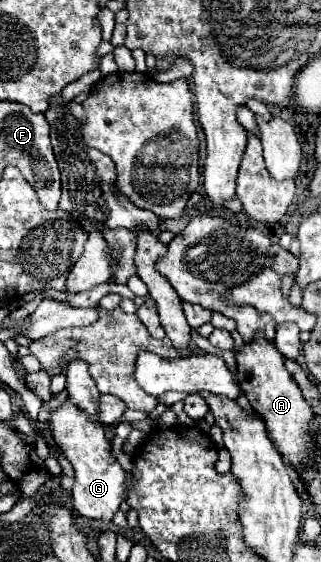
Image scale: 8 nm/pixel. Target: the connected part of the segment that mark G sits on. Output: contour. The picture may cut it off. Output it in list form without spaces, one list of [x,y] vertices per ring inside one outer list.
[[[65,401],[59,409],[51,413],[49,427],[57,447],[65,453],[75,469],[75,485],[73,485],[73,507],[81,517],[95,521],[111,521],[119,511],[119,505],[127,497],[125,479],[127,473],[117,463],[111,445],[103,435],[103,425],[97,421],[89,421],[73,403]]]

